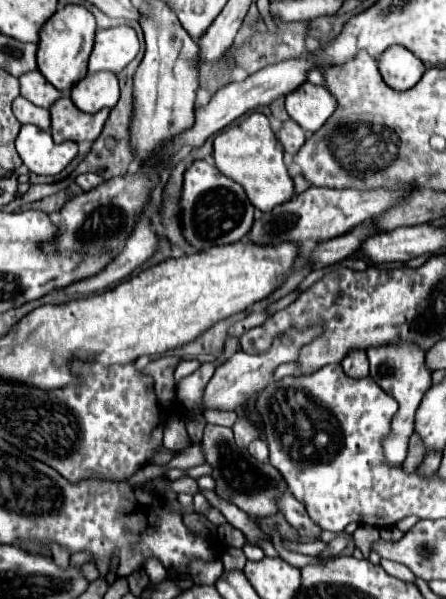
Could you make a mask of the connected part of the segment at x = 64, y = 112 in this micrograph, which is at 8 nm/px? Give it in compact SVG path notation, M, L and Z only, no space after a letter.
M60 96L50 106L50 114L52 114L50 134L54 142L66 142L66 140L94 142L100 136L110 110L102 108L102 112L86 114L74 106L70 96Z

